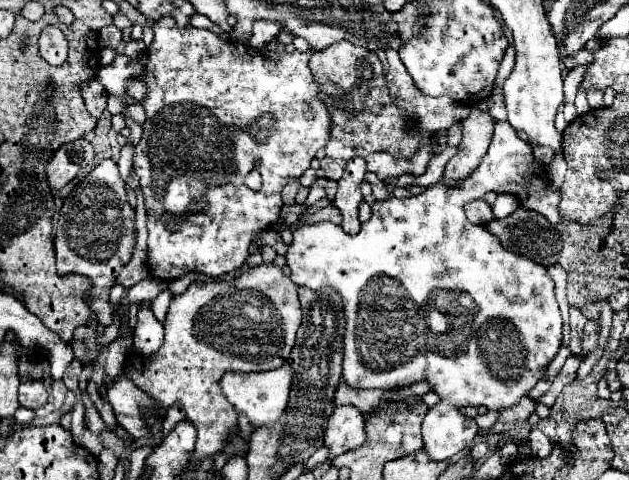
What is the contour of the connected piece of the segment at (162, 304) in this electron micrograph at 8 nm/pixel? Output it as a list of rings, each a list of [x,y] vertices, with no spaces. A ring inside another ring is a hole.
[[[158,295],[154,301],[152,301],[152,311],[154,311],[154,317],[160,321],[160,323],[164,323],[164,317],[166,317],[166,311],[168,311],[168,303],[170,303],[170,295]]]

